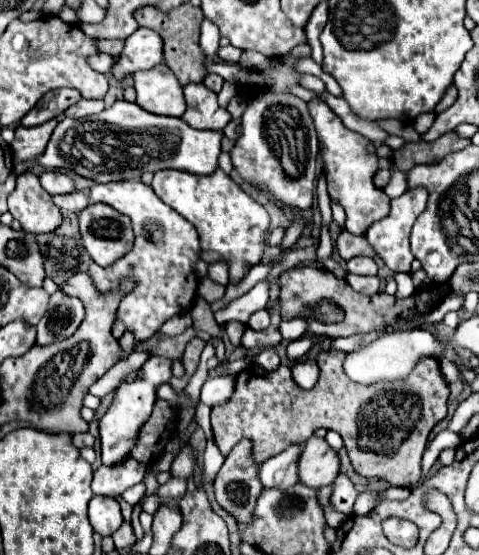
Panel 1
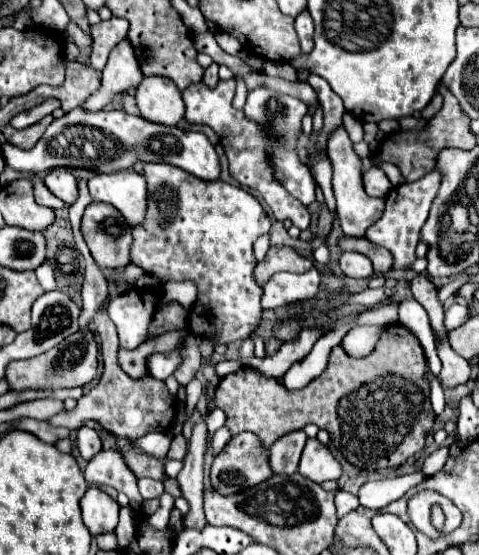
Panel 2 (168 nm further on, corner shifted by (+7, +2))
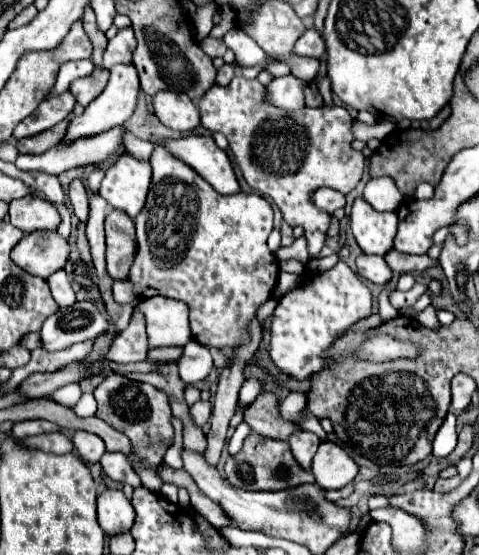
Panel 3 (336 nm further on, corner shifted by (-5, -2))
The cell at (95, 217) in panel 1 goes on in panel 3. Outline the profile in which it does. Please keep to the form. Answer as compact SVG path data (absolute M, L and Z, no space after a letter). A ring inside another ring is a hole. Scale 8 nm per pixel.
M110 211L106 217L106 265L112 279L126 279L136 257L134 221L124 211Z

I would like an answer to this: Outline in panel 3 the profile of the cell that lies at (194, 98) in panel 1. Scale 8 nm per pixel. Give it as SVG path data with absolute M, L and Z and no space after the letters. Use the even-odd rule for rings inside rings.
M236 75L230 85L214 85L198 101L202 127L226 135L246 183L262 195L272 197L288 225L304 227L308 251L316 257L324 247L330 215L310 203L312 189L328 185L340 193L350 193L362 177L364 155L350 145L354 141L350 133L352 117L338 105L324 105L318 109L306 107L288 113L262 101L264 85L260 85L258 79L248 81Z

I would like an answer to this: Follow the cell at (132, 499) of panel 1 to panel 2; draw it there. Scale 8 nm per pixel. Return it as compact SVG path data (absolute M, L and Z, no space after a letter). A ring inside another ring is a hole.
M138 479L138 487L140 487L142 499L158 499L164 493L164 485L152 479Z

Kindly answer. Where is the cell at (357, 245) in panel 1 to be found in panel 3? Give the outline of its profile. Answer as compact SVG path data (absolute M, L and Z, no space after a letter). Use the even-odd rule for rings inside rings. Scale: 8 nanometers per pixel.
M388 251L388 255L384 255L388 267L394 273L414 273L414 271L424 271L432 265L436 265L438 261L432 261L428 255L402 255L398 251Z

